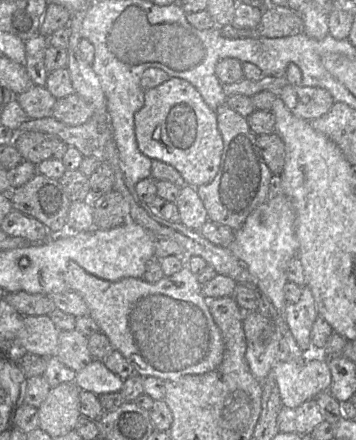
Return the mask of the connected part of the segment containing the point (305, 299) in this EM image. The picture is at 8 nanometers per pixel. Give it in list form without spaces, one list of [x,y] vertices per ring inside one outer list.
[[[308,286],[302,288],[297,303],[286,304],[283,317],[299,348],[304,352],[312,353],[311,330],[319,314],[314,296]]]

